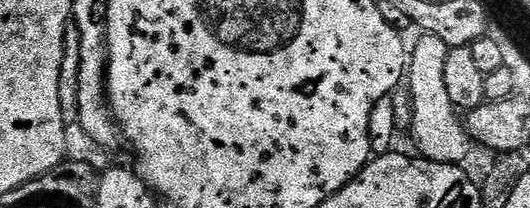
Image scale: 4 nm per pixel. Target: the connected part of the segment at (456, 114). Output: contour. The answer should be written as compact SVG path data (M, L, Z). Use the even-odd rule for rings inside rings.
M423 35L420 40L409 51L409 86L413 101L413 121L409 131L412 136L415 135L418 154L422 158L432 159L435 163L459 165L472 149L473 140L467 133L460 112L449 101L449 93L445 89L445 61L449 49L441 37Z

